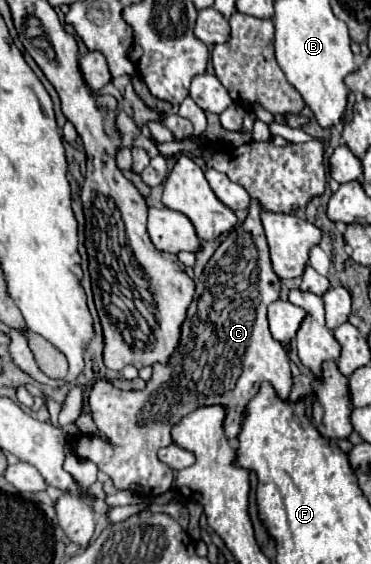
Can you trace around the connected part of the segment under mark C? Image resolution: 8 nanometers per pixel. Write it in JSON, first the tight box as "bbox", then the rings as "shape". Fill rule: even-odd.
{"bbox":[69,199,291,499],"shape":[[[257,199],[249,205],[249,215],[245,223],[231,229],[227,239],[217,247],[213,257],[203,269],[203,277],[197,281],[197,289],[193,295],[193,301],[187,309],[187,317],[181,327],[179,347],[173,351],[171,359],[163,363],[153,365],[153,375],[147,381],[145,389],[117,389],[109,381],[99,379],[89,393],[89,409],[91,417],[99,429],[101,435],[77,435],[69,443],[75,449],[75,453],[81,459],[93,461],[99,471],[107,473],[117,489],[129,489],[135,495],[153,499],[173,485],[173,469],[167,467],[157,459],[157,451],[161,447],[171,445],[171,427],[183,419],[183,415],[189,415],[195,411],[195,407],[209,407],[209,405],[221,405],[227,407],[227,415],[223,421],[225,435],[229,441],[235,441],[239,433],[241,423],[241,411],[249,403],[249,399],[259,391],[259,385],[263,381],[269,381],[281,399],[289,397],[291,391],[291,369],[289,369],[289,357],[279,341],[275,341],[269,333],[267,325],[267,307],[275,299],[279,299],[281,293],[281,281],[271,269],[269,259],[269,247],[265,239],[265,231],[261,225],[261,203]]]}

